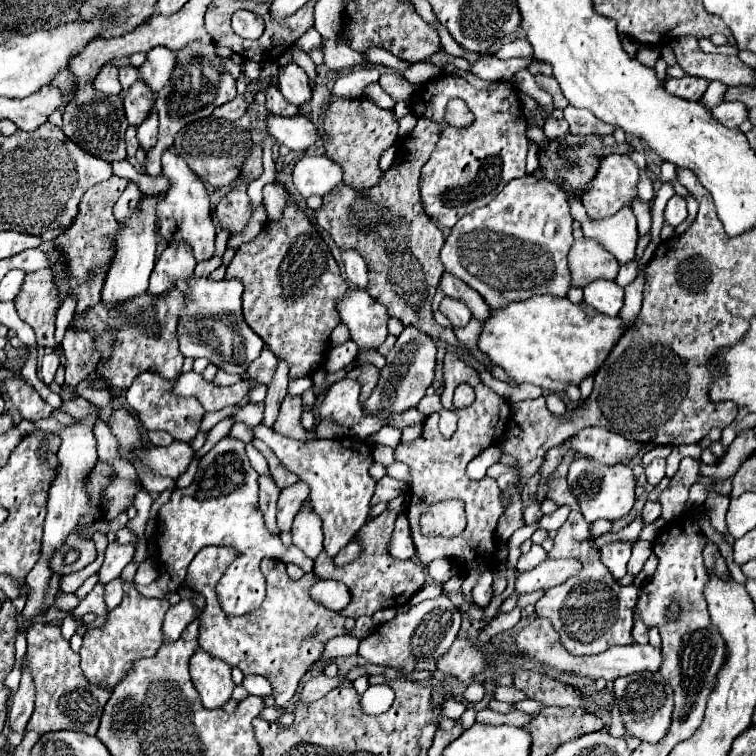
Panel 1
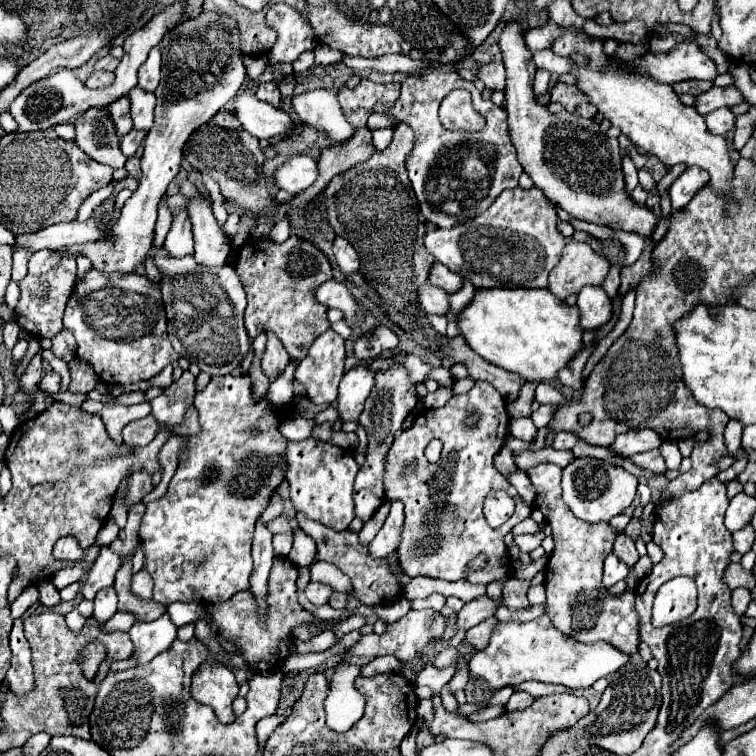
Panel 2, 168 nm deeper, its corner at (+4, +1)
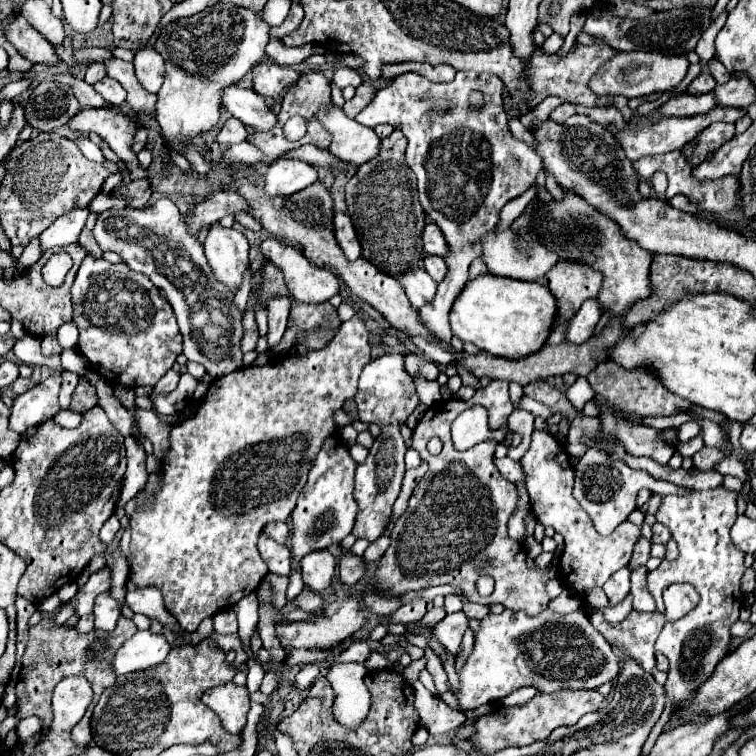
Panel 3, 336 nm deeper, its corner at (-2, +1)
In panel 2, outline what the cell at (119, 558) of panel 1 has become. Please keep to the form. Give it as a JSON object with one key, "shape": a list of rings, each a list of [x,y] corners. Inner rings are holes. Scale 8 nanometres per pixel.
{"shape":[[[109,545],[101,547],[97,561],[93,563],[93,567],[87,573],[87,581],[83,585],[83,597],[93,599],[99,589],[111,587],[119,567],[121,567],[121,557],[117,553],[113,553]]]}

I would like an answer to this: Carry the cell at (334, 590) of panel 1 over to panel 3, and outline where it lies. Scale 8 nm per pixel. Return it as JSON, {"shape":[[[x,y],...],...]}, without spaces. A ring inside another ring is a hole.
{"shape":[[[303,589],[297,597],[295,597],[295,603],[299,609],[307,611],[307,613],[313,613],[317,611],[321,605],[323,605],[323,597],[311,589]]]}

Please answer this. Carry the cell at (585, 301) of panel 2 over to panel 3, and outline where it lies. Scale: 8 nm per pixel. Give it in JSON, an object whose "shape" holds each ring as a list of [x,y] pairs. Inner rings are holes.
{"shape":[[[589,299],[583,303],[583,307],[577,311],[577,315],[569,321],[565,343],[569,345],[581,345],[585,339],[593,335],[593,329],[601,317],[601,307],[597,299]]]}

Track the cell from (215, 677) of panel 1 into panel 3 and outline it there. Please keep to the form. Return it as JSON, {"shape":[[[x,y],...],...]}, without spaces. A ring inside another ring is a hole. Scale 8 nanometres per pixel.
{"shape":[[[235,683],[213,687],[205,691],[203,703],[217,713],[227,733],[239,735],[243,731],[249,711],[249,693],[245,687],[237,687]]]}

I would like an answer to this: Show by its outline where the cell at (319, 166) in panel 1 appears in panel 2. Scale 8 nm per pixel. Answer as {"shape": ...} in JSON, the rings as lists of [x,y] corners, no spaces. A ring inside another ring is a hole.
{"shape":[[[301,153],[277,169],[275,185],[289,193],[299,193],[299,191],[305,191],[307,187],[311,187],[315,183],[317,175],[319,175],[317,161],[313,157]]]}

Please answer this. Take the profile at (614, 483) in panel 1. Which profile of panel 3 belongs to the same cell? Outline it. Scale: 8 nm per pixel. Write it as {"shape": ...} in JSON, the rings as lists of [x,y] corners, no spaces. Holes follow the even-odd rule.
{"shape":[[[591,447],[581,457],[581,461],[575,467],[575,489],[573,489],[573,497],[589,513],[595,529],[601,535],[613,533],[615,527],[629,517],[629,513],[635,509],[637,491],[643,489],[643,487],[647,487],[647,489],[651,489],[651,491],[655,491],[659,495],[681,495],[681,493],[687,493],[689,491],[689,489],[677,487],[677,485],[673,485],[669,481],[653,479],[643,469],[631,469],[621,459],[613,459],[611,455],[607,455],[605,451],[597,449],[597,447]]]}

